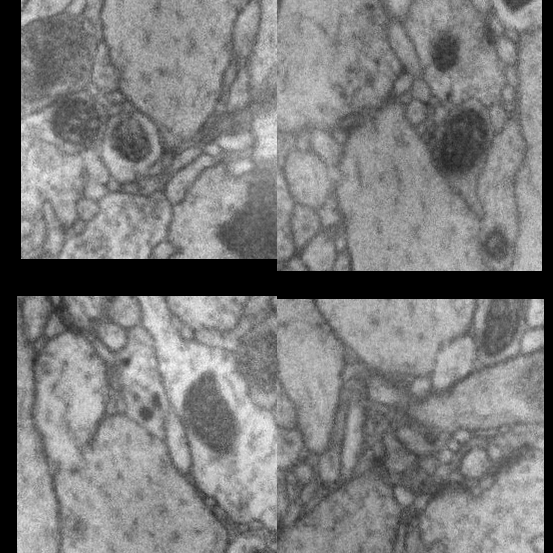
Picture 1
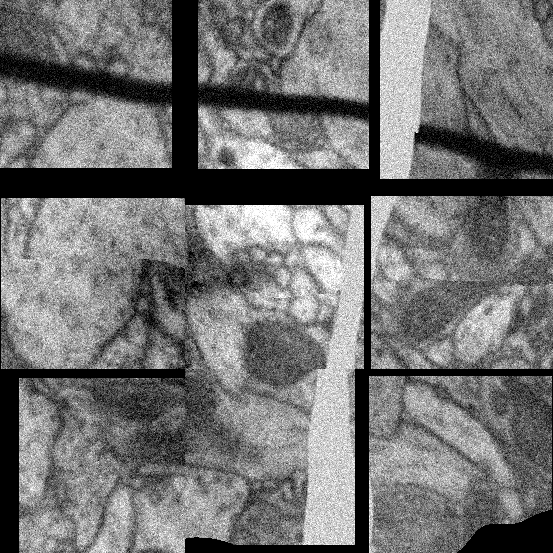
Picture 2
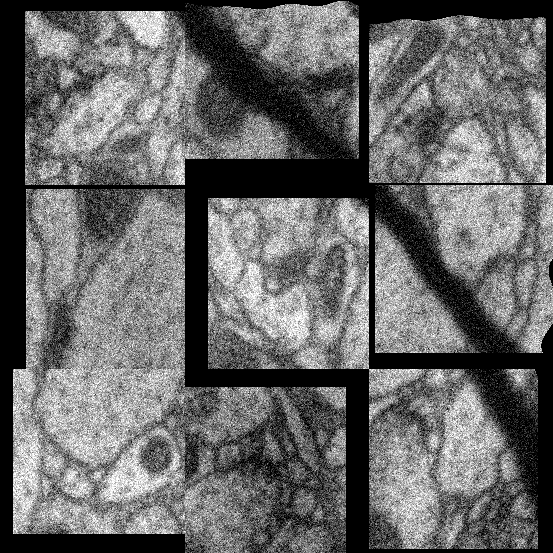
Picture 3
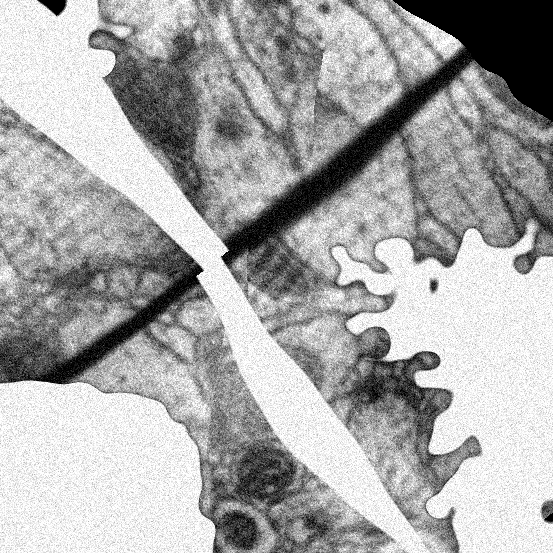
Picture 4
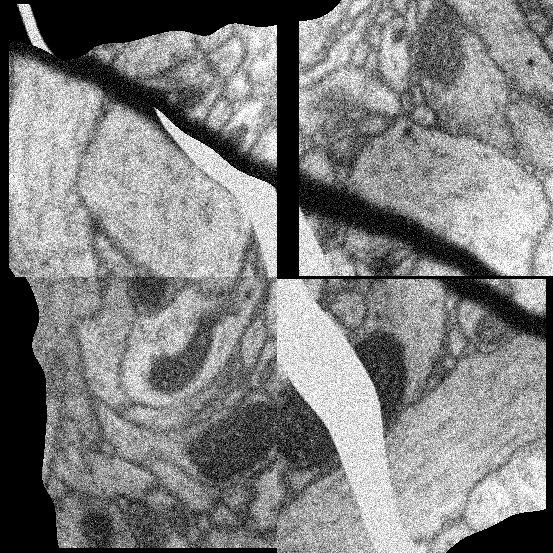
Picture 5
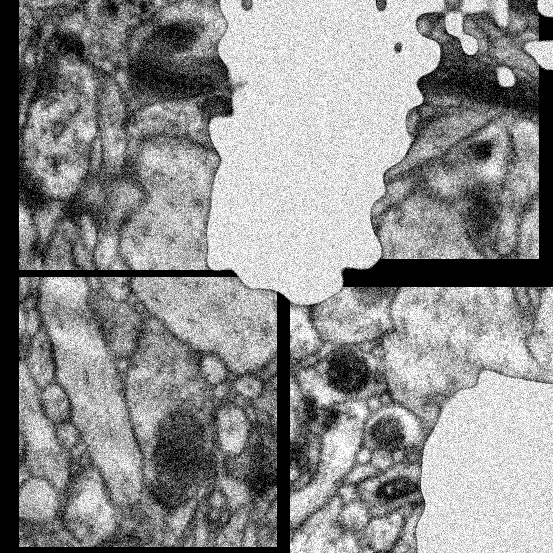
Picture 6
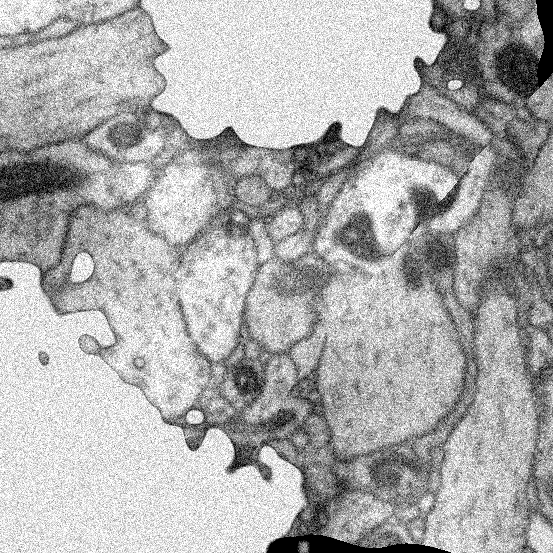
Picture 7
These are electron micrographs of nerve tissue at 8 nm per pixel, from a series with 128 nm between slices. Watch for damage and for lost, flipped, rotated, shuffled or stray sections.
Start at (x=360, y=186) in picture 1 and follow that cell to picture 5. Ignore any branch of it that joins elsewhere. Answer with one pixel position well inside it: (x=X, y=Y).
(x=168, y=154)

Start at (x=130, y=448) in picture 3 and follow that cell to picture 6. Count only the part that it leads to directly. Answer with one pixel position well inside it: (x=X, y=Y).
(x=393, y=427)

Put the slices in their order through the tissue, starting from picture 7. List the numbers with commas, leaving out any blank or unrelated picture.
7, 5, 6, 2, 3, 4, 1

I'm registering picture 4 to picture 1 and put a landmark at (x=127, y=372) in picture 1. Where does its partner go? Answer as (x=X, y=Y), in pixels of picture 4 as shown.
(x=259, y=29)

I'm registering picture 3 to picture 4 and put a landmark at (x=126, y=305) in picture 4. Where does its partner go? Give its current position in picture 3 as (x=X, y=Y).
(x=212, y=211)

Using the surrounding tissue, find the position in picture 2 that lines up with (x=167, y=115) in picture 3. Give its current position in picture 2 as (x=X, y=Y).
(x=411, y=355)

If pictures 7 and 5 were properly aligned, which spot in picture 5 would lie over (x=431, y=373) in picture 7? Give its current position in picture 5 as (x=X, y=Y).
(x=124, y=154)

